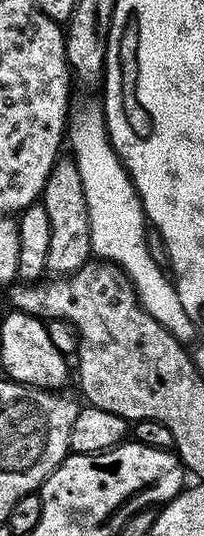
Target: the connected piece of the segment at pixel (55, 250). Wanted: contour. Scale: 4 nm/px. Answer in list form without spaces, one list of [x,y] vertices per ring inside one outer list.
[[[74,159],[56,161],[43,188],[41,202],[46,207],[50,220],[49,253],[46,259],[47,272],[53,276],[68,276],[90,261],[91,231],[89,230],[88,202],[85,201],[81,174]]]

